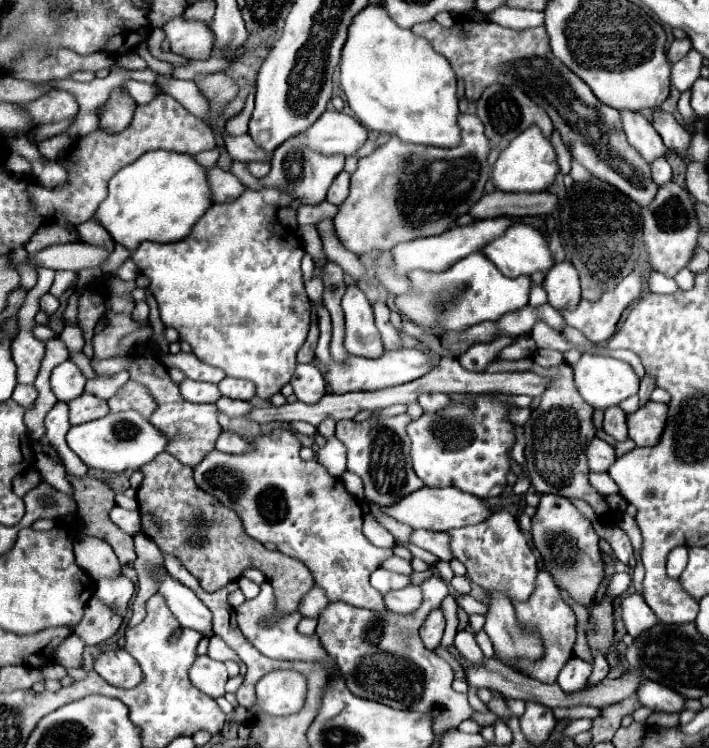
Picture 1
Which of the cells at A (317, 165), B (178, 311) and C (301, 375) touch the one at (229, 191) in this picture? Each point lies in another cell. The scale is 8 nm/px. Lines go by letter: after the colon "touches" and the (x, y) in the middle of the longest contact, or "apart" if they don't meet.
A: touches (237, 178)
B: touches (232, 199)
C: apart

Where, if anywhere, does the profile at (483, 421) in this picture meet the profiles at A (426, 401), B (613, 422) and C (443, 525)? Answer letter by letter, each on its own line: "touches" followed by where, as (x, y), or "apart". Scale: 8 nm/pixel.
A: touches (437, 410)
B: apart
C: touches (456, 488)

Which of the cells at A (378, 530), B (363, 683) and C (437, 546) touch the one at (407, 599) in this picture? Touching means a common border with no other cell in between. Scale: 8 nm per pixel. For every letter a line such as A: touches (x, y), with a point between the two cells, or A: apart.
A: apart
B: touches (411, 612)
C: apart

